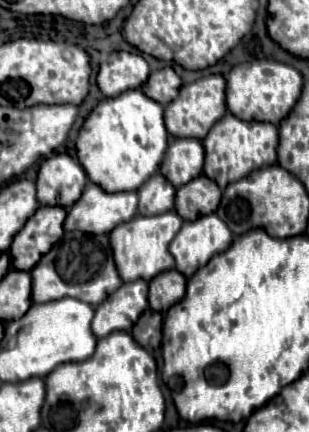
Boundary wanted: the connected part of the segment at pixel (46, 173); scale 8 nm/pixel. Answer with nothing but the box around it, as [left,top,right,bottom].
[37,153,87,205]

